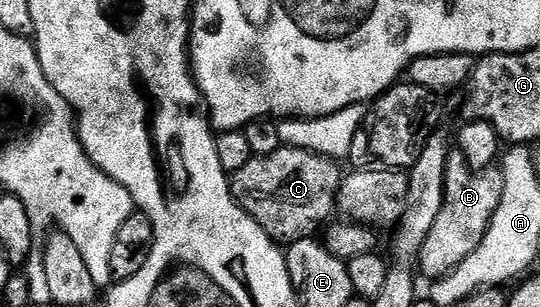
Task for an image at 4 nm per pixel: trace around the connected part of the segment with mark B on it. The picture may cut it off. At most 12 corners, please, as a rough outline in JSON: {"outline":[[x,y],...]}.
{"outline":[[450,152],[443,211],[421,248],[429,279],[479,247],[503,199],[500,168]]}

